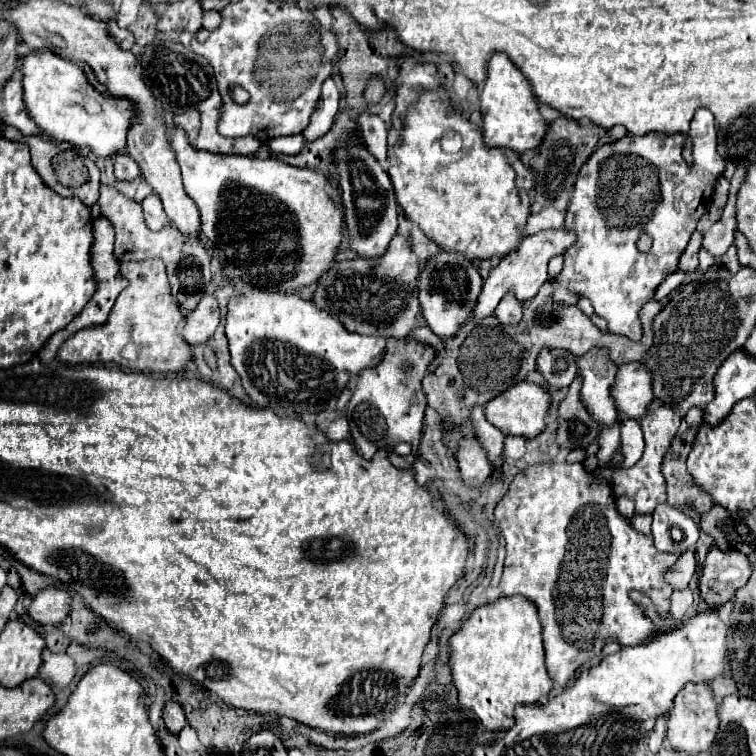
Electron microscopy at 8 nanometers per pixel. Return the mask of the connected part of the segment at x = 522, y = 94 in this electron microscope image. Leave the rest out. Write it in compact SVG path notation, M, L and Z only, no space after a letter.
M496 52L488 62L488 78L480 92L480 110L484 116L484 140L492 148L510 148L516 154L524 154L528 150L538 150L546 136L548 122L538 110L538 98L534 96L532 86L504 52Z

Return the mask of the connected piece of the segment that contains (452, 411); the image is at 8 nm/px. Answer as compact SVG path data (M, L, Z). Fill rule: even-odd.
M544 282L538 294L530 300L530 308L524 310L522 320L518 326L508 326L504 328L496 316L482 318L482 322L468 320L462 330L444 340L442 354L436 354L434 362L428 366L426 376L422 378L422 388L428 398L428 406L440 414L452 420L454 426L462 426L464 422L470 420L470 410L474 406L486 406L490 398L496 398L498 394L506 392L510 386L516 386L518 382L526 380L526 376L536 370L536 356L542 346L546 348L564 348L570 350L574 356L580 356L582 352L594 348L594 346L608 346L610 348L610 358L614 364L624 364L624 362L634 362L642 360L650 346L654 344L652 336L652 322L656 314L680 292L674 290L668 298L664 300L650 300L642 308L642 326L644 326L644 336L640 342L632 342L628 338L616 336L616 334L602 334L588 316L584 316L576 306L564 306L556 308L554 298L552 298L552 284Z

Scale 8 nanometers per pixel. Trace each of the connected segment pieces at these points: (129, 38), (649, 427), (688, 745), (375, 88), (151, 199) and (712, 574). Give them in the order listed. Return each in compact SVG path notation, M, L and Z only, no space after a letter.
M108 22L108 26L110 26L110 30L114 32L112 36L116 38L116 42L122 46L122 48L128 48L128 50L132 50L134 48L134 36L132 36L132 32L130 30L122 30L122 28L118 28L114 22Z
M658 408L646 416L642 416L640 420L642 432L644 432L644 454L642 458L632 466L632 468L616 468L614 470L614 494L616 496L628 496L636 502L636 512L640 514L650 514L654 512L654 508L666 500L666 480L662 476L662 460L664 454L668 450L668 446L672 444L672 438L678 432L678 426L682 422L680 414L672 408Z
M688 684L674 698L674 706L668 714L666 738L670 740L674 750L688 752L688 754L700 754L712 746L714 736L718 732L718 722L720 722L718 704L714 702L714 692L710 684Z
M374 78L374 80L368 84L368 88L366 88L366 92L364 92L364 98L366 98L368 102L378 102L382 96L384 96L382 78Z
M150 194L142 200L142 208L144 208L144 222L150 230L160 230L162 226L166 226L170 220L166 218L166 212L162 208L162 202L156 194Z
M712 546L704 560L704 568L702 568L702 576L700 576L700 594L710 606L714 606L714 608L722 606L736 594L738 588L742 588L748 582L750 574L752 574L752 568L750 568L750 560L746 554L738 554L736 550L722 552L722 550L718 550L718 546Z

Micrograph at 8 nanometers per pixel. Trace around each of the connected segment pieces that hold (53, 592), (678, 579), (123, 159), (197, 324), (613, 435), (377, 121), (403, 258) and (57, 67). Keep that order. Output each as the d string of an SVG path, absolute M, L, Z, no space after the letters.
M44 588L36 596L32 596L28 614L38 624L58 626L68 616L68 608L70 608L70 596L66 590Z
M690 548L690 550L686 550L686 552L678 558L678 562L668 570L666 580L670 582L672 588L682 590L682 588L688 586L688 582L690 582L692 576L696 574L696 566L698 566L698 562L696 562L696 550Z
M118 154L118 158L114 158L114 174L118 180L132 182L136 176L140 176L140 168L128 154Z
M204 294L196 310L186 314L184 324L182 324L182 338L190 346L206 342L214 334L218 322L220 322L218 302L212 294Z
M614 422L610 430L604 430L598 436L598 442L600 442L600 452L598 452L600 462L606 462L610 458L614 460L618 456L618 446L620 446L620 422Z
M360 114L358 116L358 130L366 144L366 148L378 158L378 162L386 160L388 150L388 128L386 122L376 114Z
M396 234L386 254L380 258L334 262L334 266L316 284L314 304L340 320L350 332L382 334L382 338L406 338L406 334L420 324L422 308L416 284L420 268L422 262L412 252L412 236Z
M30 50L22 58L24 104L38 128L54 140L88 146L96 156L126 152L126 134L132 124L132 104L122 98L98 94L76 62L52 54L52 50Z

